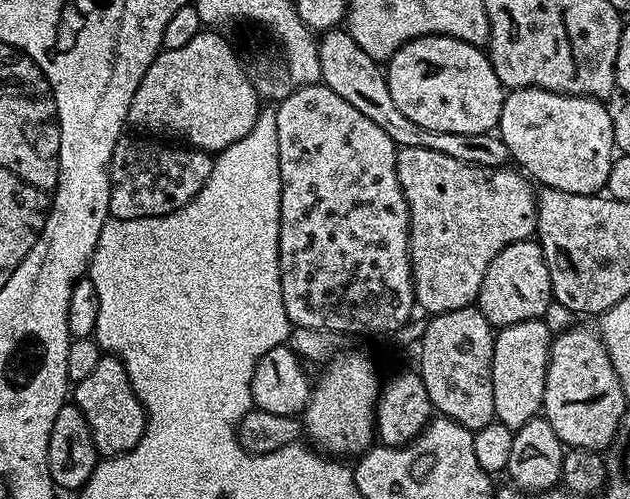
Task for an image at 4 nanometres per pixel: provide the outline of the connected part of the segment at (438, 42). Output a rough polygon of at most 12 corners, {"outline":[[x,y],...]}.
{"outline":[[446,34],[387,62],[399,112],[490,133],[507,90],[488,53]]}

